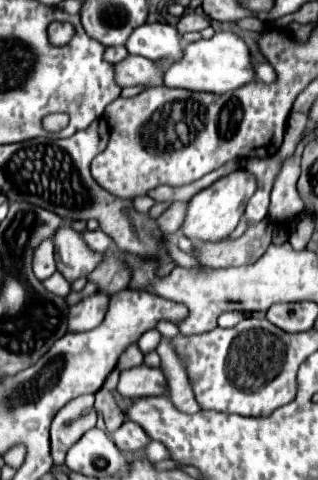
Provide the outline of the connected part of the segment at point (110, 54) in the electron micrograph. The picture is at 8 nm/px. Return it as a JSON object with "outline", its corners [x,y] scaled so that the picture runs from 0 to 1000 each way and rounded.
{"outline":[[[390,96],[333,100],[333,113],[327,113],[327,121],[333,121],[346,133],[371,133],[371,129],[384,129],[396,117],[403,117],[403,104],[396,104]]]}

